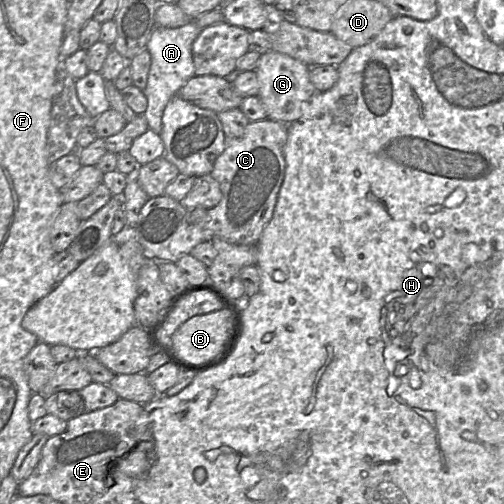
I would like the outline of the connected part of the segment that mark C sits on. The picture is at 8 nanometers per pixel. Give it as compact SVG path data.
M264 119L250 121L241 137L226 137L224 151L216 158L212 177L218 182L222 199L208 210L203 229L209 237L216 236L235 245L256 245L265 226L273 216L278 193L283 183L286 162L284 146L287 141L287 126L281 122Z

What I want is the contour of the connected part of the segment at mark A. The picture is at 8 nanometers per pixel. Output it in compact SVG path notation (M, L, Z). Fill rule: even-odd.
M193 21L178 27L164 28L156 26L146 46L151 56L151 66L147 85L143 93L147 98L147 109L144 118L151 130L160 134L162 131L162 115L169 100L195 76L195 67L192 55L192 44L203 28Z

